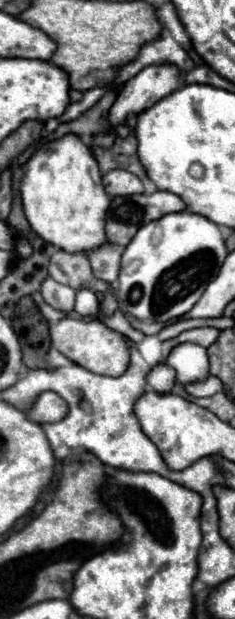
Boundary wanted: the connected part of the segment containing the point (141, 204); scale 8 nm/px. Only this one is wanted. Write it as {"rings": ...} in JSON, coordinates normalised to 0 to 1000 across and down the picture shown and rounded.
{"rings":[[[664,309],[647,315],[604,312],[477,318],[451,341],[451,386],[460,393],[536,399],[604,363],[774,338],[791,338],[783,325],[757,315],[706,309]]]}

